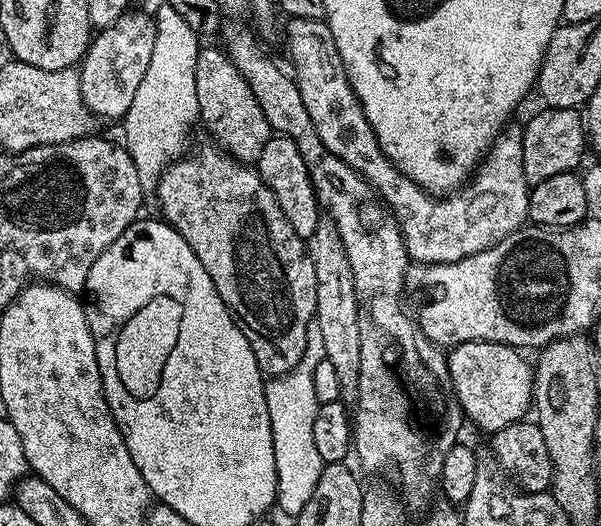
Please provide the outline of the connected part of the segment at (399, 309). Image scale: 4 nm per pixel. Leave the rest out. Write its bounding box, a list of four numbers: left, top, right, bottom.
[222,22,466,496]

